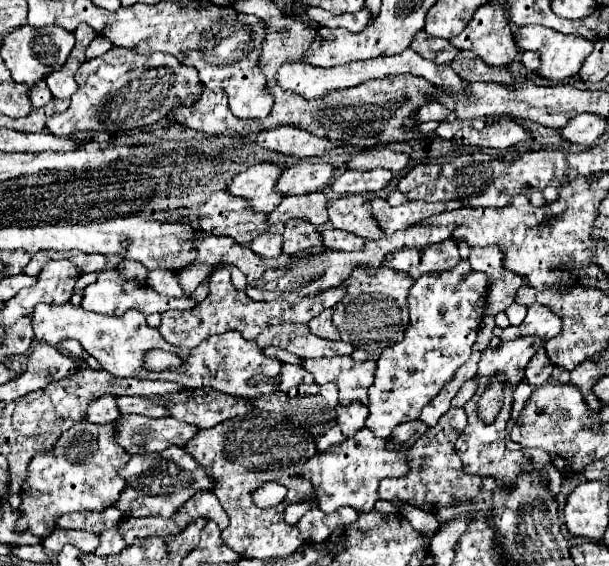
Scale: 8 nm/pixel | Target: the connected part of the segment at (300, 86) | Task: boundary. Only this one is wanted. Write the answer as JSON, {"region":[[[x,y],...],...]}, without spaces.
{"region":[[[410,47],[398,55],[390,55],[390,57],[376,57],[376,59],[368,59],[368,61],[354,61],[350,65],[342,65],[342,67],[330,67],[330,69],[320,69],[320,67],[312,67],[312,65],[292,65],[286,63],[276,71],[276,83],[282,89],[288,89],[304,99],[320,99],[332,91],[340,91],[340,89],[348,89],[354,85],[360,85],[364,81],[370,79],[378,79],[378,77],[386,77],[386,75],[398,75],[398,73],[414,73],[414,75],[422,75],[426,77],[432,85],[438,87],[446,87],[452,89],[456,93],[464,91],[464,83],[462,79],[448,67],[448,65],[434,65],[432,61],[422,59],[418,53],[414,53]]]}

